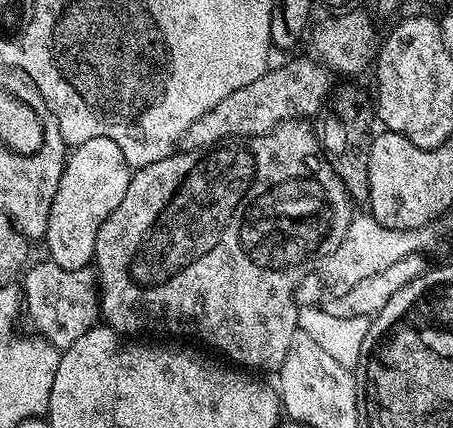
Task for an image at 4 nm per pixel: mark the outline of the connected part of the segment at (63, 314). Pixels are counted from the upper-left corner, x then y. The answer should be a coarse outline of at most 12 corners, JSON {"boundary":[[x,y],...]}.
{"boundary":[[51,261],[23,272],[31,330],[56,348],[100,319],[88,267]]}

